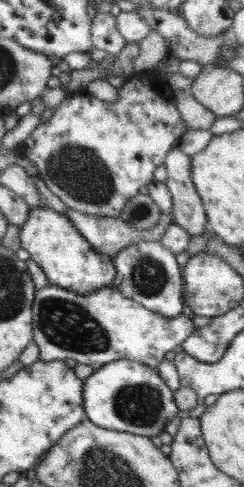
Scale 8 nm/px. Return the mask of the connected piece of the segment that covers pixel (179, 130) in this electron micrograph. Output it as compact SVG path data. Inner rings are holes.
M146 71L146 73L142 73L142 75L140 74L141 73L134 75L128 83L124 83L122 89L119 90L120 96L117 101L114 101L114 103L100 101L92 97L90 94L74 94L72 96L67 96L60 106L53 109L52 117L50 117L46 123L39 123L39 125L34 127L34 129L29 133L29 137L26 137L26 140L18 146L21 155L24 155L24 157L26 157L26 159L36 167L36 171L40 173L40 179L46 183L48 189L58 196L70 209L76 209L76 211L80 211L80 213L84 213L84 215L118 217L120 212L124 209L124 206L126 206L126 203L128 203L132 197L139 194L140 188L148 185L148 183L153 180L156 168L159 165L163 165L168 152L174 147L177 147L181 136L187 133L189 127L187 127L187 124L182 120L180 110L178 110L175 105L174 92L170 87L166 87L164 77L158 75L158 73L152 73L152 71Z

